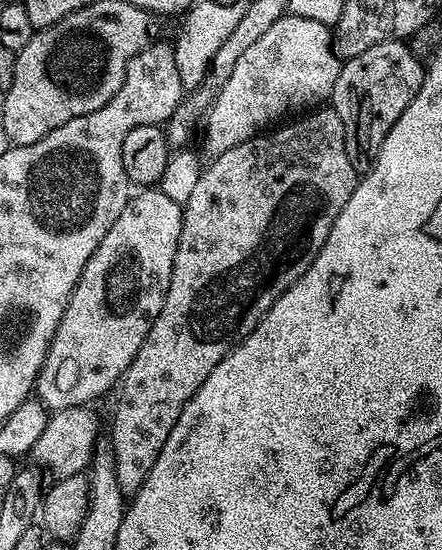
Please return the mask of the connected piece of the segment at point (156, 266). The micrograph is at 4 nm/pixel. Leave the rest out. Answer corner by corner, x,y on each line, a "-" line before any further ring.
162,188
139,189
124,204
124,212
120,212
120,216
116,216
116,224
112,224
112,228
108,228
108,236
104,236
104,240
100,240
96,252
92,252
92,256
85,268
82,269
80,280
68,300
68,308
64,308
64,316
60,320
60,328
56,328
56,336
52,336
52,344
46,353
42,371
38,373
36,397
39,402
43,402
46,405
47,411
53,412
55,410
63,410
64,408
72,408
73,406
94,404
94,401
101,394
108,393
110,389
111,393
121,383
122,375
126,373
127,368
132,364
136,352
140,352
140,348
144,344
144,336
148,336
148,332
164,304
164,296
168,292
168,284
172,280
172,264
176,260
176,244
180,244
182,207
183,203
179,199
177,202
172,195
165,194

